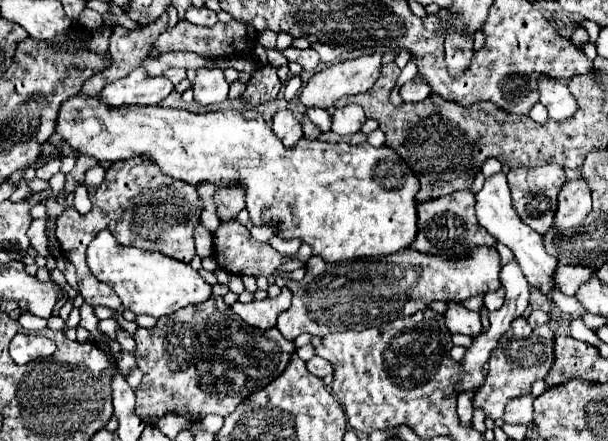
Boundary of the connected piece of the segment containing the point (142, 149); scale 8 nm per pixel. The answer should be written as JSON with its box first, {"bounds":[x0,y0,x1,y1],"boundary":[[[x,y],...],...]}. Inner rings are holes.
{"bounds":[55,94,417,262],"boundary":[[[79,94],[77,98],[69,98],[69,102],[65,102],[65,106],[61,106],[61,114],[57,118],[55,134],[59,134],[79,154],[93,156],[99,162],[103,162],[103,160],[117,162],[117,160],[129,160],[129,158],[135,158],[135,156],[151,156],[165,174],[171,174],[173,178],[189,182],[193,186],[199,186],[201,182],[209,182],[209,184],[213,184],[217,188],[219,186],[241,186],[245,190],[245,208],[247,208],[247,212],[251,216],[251,224],[253,226],[275,226],[275,228],[279,228],[277,236],[281,236],[283,240],[297,238],[303,244],[309,244],[313,248],[313,254],[321,256],[325,262],[341,262],[341,260],[371,258],[371,256],[389,256],[389,254],[395,254],[395,252],[407,248],[413,242],[413,238],[417,236],[417,210],[415,210],[417,178],[413,178],[409,166],[405,166],[405,162],[397,156],[397,152],[393,148],[387,148],[387,146],[373,148],[371,144],[351,146],[351,144],[345,144],[345,142],[331,144],[331,142],[307,140],[307,138],[301,138],[293,148],[285,148],[283,142],[273,132],[273,128],[269,126],[269,122],[265,122],[263,114],[257,112],[255,108],[251,108],[247,112],[217,110],[217,112],[207,112],[207,114],[193,114],[193,112],[187,112],[187,110],[173,110],[173,108],[163,108],[163,106],[121,106],[121,108],[109,108],[97,96],[85,98],[83,94]]]}

